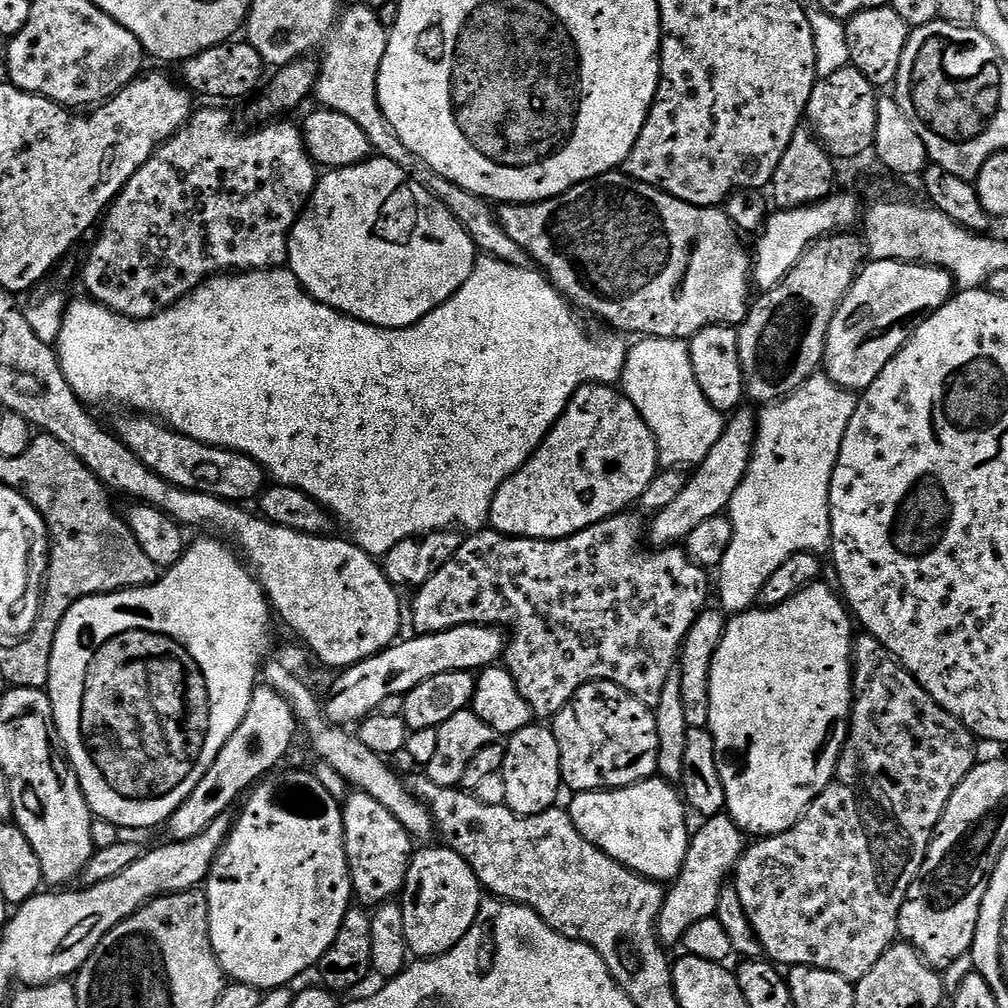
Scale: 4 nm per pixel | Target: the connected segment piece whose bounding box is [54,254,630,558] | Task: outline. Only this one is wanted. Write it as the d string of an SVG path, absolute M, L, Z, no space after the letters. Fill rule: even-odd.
M483 254L477 255L476 265L470 274L470 278L466 278L466 282L462 282L459 290L451 296L449 300L442 306L438 306L430 314L426 314L426 318L422 318L414 326L406 326L405 328L379 328L373 324L367 324L361 320L355 320L349 316L344 316L341 312L336 312L330 306L319 304L318 301L309 296L307 290L298 282L298 278L292 272L288 271L287 267L281 266L278 268L265 268L262 272L242 272L239 274L217 274L200 284L191 292L189 296L183 296L178 303L173 304L171 308L165 308L156 316L151 316L149 320L132 320L129 316L119 316L117 312L112 312L106 306L97 304L91 298L83 298L84 300L76 300L67 305L64 309L64 317L62 318L62 330L58 334L56 343L54 345L56 354L60 358L60 369L62 374L66 374L66 382L70 382L70 386L74 390L74 394L80 400L83 400L85 405L93 406L92 404L104 404L107 400L113 400L116 404L125 404L125 409L131 410L136 414L143 414L151 416L172 428L176 432L182 433L184 436L194 438L203 444L212 444L215 448L229 448L231 452L241 452L250 458L254 458L254 462L258 462L263 466L265 473L275 483L285 484L286 486L294 486L298 490L302 490L310 497L311 500L317 502L323 507L327 508L332 513L337 521L340 520L348 527L347 535L350 537L352 543L359 546L363 552L369 552L371 556L382 558L394 546L398 546L398 542L402 542L411 536L421 536L427 532L443 532L445 530L460 529L465 533L471 534L473 532L481 531L489 523L488 515L492 509L494 502L494 494L498 494L498 490L502 486L502 482L506 482L506 478L510 478L513 474L525 464L530 457L536 453L536 447L548 436L548 431L558 422L560 415L566 410L566 406L570 402L570 398L576 391L579 390L583 384L606 384L609 386L615 385L620 379L622 370L626 366L626 354L630 347L629 341L620 334L608 334L612 336L604 336L599 340L596 336L587 336L584 333L582 325L576 321L577 313L573 311L567 300L560 295L556 290L556 285L548 279L543 271L533 270L531 267L519 268L513 264L507 264L501 260L496 260L492 256L485 256Z

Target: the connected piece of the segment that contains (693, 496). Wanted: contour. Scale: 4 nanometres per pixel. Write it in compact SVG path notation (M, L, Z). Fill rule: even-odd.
M748 406L741 407L727 417L722 438L714 442L710 454L706 454L702 463L689 475L686 490L682 490L682 494L678 494L678 499L672 505L666 506L666 510L655 513L651 517L650 540L652 536L653 549L659 550L677 542L687 541L690 530L694 530L694 526L706 522L706 518L721 515L727 509L728 503L734 498L734 490L738 490L738 486L742 486L746 478L752 447L756 444L757 427L757 413L755 411L752 413Z

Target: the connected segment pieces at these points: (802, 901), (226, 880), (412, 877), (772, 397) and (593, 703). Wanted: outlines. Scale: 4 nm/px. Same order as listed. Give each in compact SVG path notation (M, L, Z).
M867 634L855 637L852 645L852 718L848 721L848 737L836 767L836 779L822 790L818 798L804 811L803 816L790 830L780 832L777 836L766 836L749 843L743 856L734 869L734 885L737 888L742 906L745 907L746 918L753 927L754 934L760 939L763 955L769 961L780 966L795 966L801 964L807 968L830 970L834 974L842 974L842 978L858 982L886 954L886 950L897 943L900 930L900 911L902 902L914 882L918 878L918 870L922 870L922 862L932 845L932 835L936 833L938 822L954 794L954 790L970 774L970 770L978 763L976 756L977 737L970 729L962 726L958 718L954 718L916 679L906 671L899 662L875 638Z
M279 772L259 781L247 793L243 801L244 809L241 810L240 817L238 815L235 817L228 839L220 847L220 853L216 855L206 881L210 942L225 977L231 978L235 983L249 984L261 990L291 985L293 983L291 980L298 979L307 968L315 969L320 963L322 954L330 950L338 934L338 926L342 926L342 918L347 914L354 900L352 875L348 873L348 855L344 849L344 813L341 801L339 799L336 801L332 797L331 790L318 777L311 776L308 772Z
M424 848L413 855L402 893L406 918L406 942L416 958L449 952L470 930L480 909L482 889L474 869L453 848Z
M856 234L821 236L778 282L751 301L748 317L739 325L738 354L749 401L775 404L821 371L832 319L866 263L863 239Z
M609 680L582 686L571 702L551 721L558 742L560 779L565 789L599 792L625 788L657 775L658 726L656 713Z

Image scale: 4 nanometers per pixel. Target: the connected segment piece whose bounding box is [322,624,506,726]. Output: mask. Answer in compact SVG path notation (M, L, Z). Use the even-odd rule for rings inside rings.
M467 624L413 637L413 640L401 639L391 648L384 648L378 654L343 669L332 684L328 701L323 701L325 716L337 726L348 726L351 720L359 722L379 710L386 698L403 697L414 690L414 686L422 686L426 678L434 678L434 674L475 673L493 667L503 657L506 647L505 633L487 624Z

